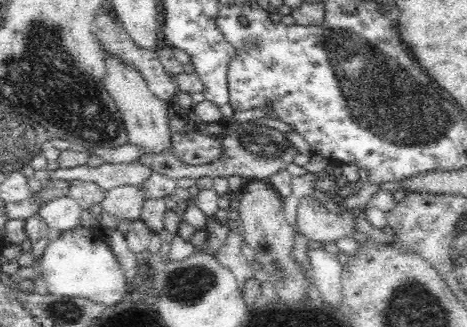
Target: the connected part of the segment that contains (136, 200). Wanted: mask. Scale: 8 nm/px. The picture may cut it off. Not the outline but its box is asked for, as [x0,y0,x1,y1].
[101,185,145,220]

